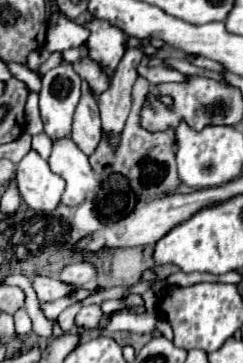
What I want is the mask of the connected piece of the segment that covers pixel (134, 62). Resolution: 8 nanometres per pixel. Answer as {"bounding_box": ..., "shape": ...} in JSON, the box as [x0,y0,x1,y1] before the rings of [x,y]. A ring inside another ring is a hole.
{"bounding_box":[99,47,145,143],"shape":[[[131,47],[125,57],[121,59],[109,89],[99,97],[99,111],[101,111],[101,123],[105,133],[111,135],[111,143],[117,143],[119,131],[123,129],[129,109],[131,109],[131,89],[139,77],[137,67],[141,59],[145,57],[143,47]]]}

